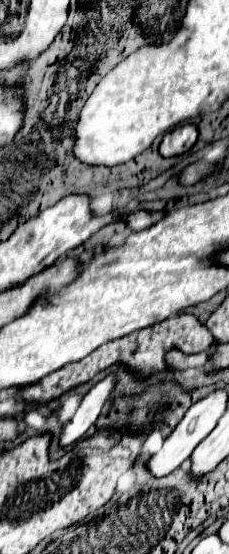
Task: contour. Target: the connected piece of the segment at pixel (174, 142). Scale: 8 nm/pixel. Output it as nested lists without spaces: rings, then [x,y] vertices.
[[[183,124],[177,126],[175,130],[167,132],[163,136],[163,142],[159,146],[159,154],[163,158],[173,158],[173,156],[181,156],[185,152],[189,152],[193,148],[193,144],[197,142],[197,126],[195,124]]]

